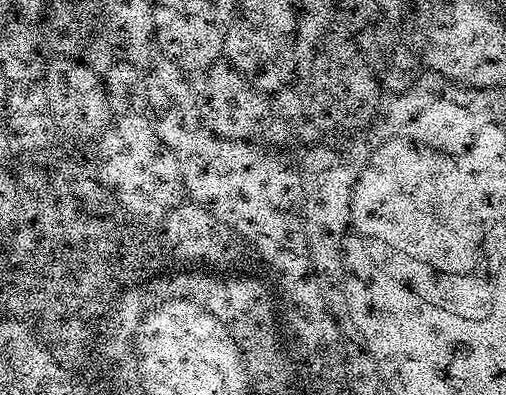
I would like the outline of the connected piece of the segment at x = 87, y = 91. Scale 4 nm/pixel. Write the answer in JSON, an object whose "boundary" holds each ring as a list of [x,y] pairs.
{"boundary":[[[53,56],[48,59],[43,85],[47,92],[47,101],[51,104],[51,116],[55,116],[55,124],[62,135],[69,138],[100,139],[102,132],[109,127],[114,117],[108,107],[105,80],[96,74],[87,64],[79,64],[70,58]]]}

